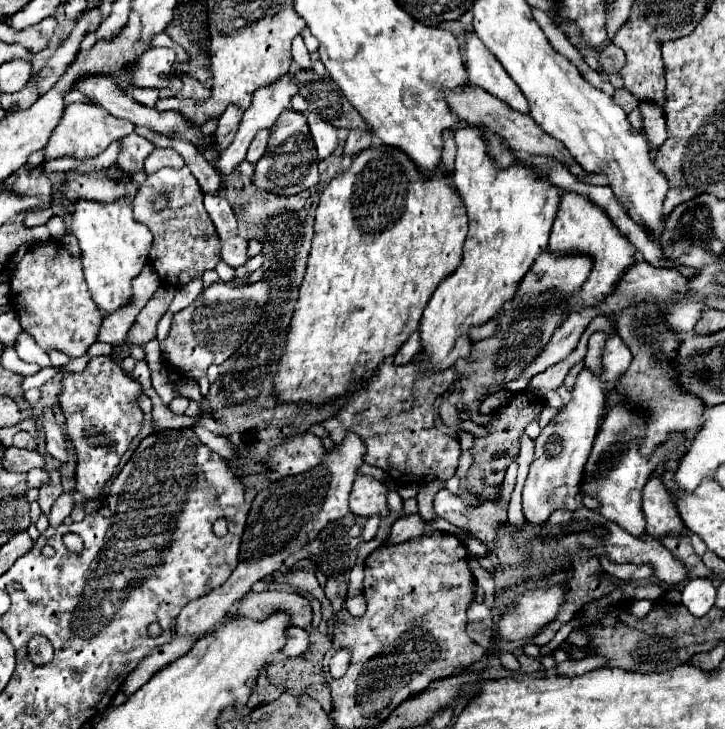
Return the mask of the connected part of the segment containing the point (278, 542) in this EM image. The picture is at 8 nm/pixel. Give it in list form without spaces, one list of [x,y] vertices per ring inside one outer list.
[[[348,432],[348,438],[344,438],[338,450],[328,452],[320,466],[296,478],[278,478],[266,490],[258,492],[248,514],[236,570],[226,580],[226,584],[194,602],[188,602],[188,606],[182,608],[180,616],[176,618],[176,634],[206,634],[218,628],[224,622],[224,618],[232,612],[234,604],[248,594],[254,582],[264,580],[272,572],[280,570],[286,558],[292,552],[304,548],[308,542],[312,542],[312,538],[316,538],[316,534],[320,534],[324,526],[348,516],[348,496],[352,490],[352,482],[356,478],[356,470],[364,462],[362,456],[364,442],[354,432]]]

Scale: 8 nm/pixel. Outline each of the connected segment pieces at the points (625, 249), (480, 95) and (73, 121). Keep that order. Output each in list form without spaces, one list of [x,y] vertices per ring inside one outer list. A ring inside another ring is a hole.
[[[570,190],[560,192],[560,206],[552,226],[548,252],[562,254],[562,256],[580,252],[592,258],[592,264],[594,264],[592,274],[586,278],[586,282],[576,294],[566,298],[568,308],[572,312],[602,304],[604,298],[612,294],[612,290],[616,288],[616,282],[620,282],[620,278],[630,270],[632,264],[638,262],[638,256],[640,256],[638,250],[634,250],[634,246],[630,244],[630,240],[614,226],[614,222],[608,218],[608,214],[600,206],[590,202],[586,196],[578,192],[570,192]]]
[[[464,86],[456,92],[448,92],[448,104],[450,108],[464,120],[464,122],[472,122],[472,124],[480,124],[486,126],[490,130],[494,130],[500,138],[506,140],[506,144],[520,154],[544,154],[544,156],[554,156],[558,162],[562,164],[570,164],[574,162],[570,158],[570,152],[566,150],[566,146],[562,146],[560,140],[548,136],[528,114],[520,114],[516,110],[512,110],[506,102],[502,102],[500,98],[484,92],[478,86]]]
[[[70,104],[66,108],[60,124],[52,132],[46,148],[44,148],[46,150],[46,160],[54,160],[54,158],[62,158],[62,156],[88,160],[88,158],[98,156],[114,140],[120,140],[120,138],[124,138],[124,134],[130,134],[130,132],[134,132],[132,122],[108,114],[102,106],[96,106],[96,104]]]

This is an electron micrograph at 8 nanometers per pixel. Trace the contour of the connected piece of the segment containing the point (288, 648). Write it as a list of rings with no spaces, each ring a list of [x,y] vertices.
[[[290,626],[288,630],[288,642],[284,644],[284,654],[286,656],[298,656],[308,648],[308,634],[302,628],[294,628]]]

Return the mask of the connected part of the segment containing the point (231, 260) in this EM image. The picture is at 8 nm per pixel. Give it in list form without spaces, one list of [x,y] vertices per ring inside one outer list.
[[[236,236],[232,240],[226,240],[222,242],[222,260],[226,264],[230,264],[232,268],[238,268],[238,266],[244,266],[250,256],[248,256],[248,240],[242,238],[242,236]]]

